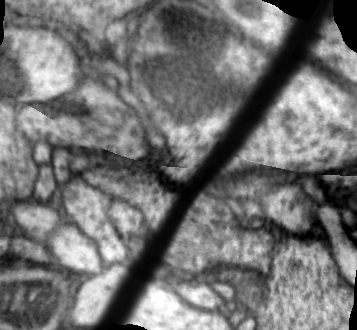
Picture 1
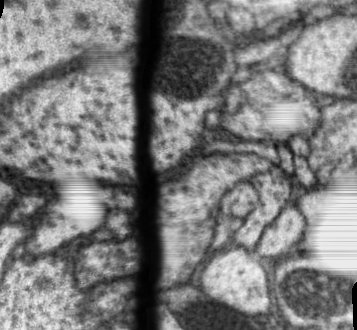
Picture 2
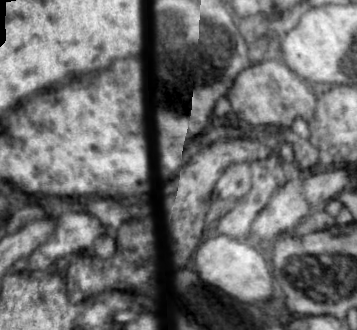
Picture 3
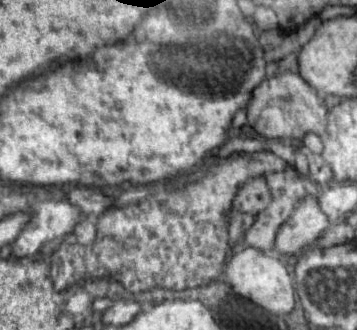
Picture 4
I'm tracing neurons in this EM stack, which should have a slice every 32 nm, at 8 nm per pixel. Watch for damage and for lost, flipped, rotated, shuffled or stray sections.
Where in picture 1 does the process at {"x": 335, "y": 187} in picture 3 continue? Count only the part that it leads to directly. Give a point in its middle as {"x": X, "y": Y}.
{"x": 36, "y": 221}

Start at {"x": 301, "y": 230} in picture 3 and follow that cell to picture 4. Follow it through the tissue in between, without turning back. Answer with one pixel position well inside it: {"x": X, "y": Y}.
{"x": 340, "y": 233}

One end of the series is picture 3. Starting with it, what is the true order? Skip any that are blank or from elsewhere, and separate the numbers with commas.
3, 4, 2, 1

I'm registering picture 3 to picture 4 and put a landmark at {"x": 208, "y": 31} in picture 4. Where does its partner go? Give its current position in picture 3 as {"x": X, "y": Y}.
{"x": 181, "y": 45}

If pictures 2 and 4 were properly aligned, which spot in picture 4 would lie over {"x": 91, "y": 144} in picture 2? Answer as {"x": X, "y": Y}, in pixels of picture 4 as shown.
{"x": 72, "y": 146}

